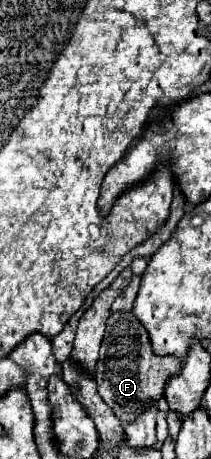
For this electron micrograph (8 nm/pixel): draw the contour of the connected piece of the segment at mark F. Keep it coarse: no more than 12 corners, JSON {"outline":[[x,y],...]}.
{"outline":[[134,312],[110,314],[94,378],[124,426],[180,358],[152,352]]}

